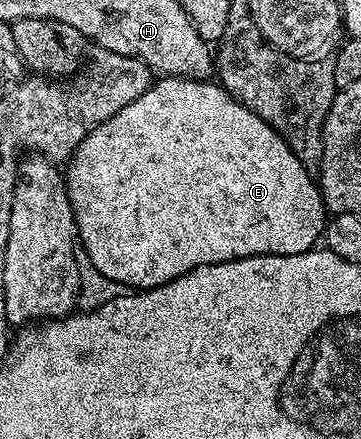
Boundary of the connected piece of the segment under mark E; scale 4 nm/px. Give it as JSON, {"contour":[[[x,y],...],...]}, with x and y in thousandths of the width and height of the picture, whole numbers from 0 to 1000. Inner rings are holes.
{"contour":[[[504,173],[435,180],[380,228],[360,232],[360,241],[338,241],[327,260],[238,305],[233,321],[199,349],[199,362],[186,367],[183,417],[211,499],[216,556],[230,581],[233,574],[244,581],[235,583],[241,599],[355,661],[446,656],[460,642],[573,601],[637,597],[684,583],[801,583],[861,574],[878,563],[903,517],[898,451],[867,394],[845,387],[837,369],[814,360],[803,333],[792,333],[787,317],[745,282],[726,278],[715,260],[681,251],[681,241],[662,237],[618,196],[573,180],[512,180]]]}

